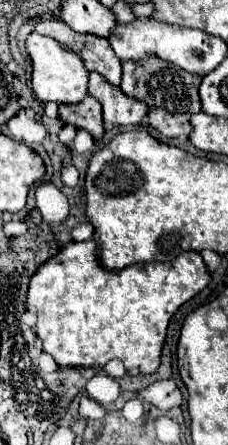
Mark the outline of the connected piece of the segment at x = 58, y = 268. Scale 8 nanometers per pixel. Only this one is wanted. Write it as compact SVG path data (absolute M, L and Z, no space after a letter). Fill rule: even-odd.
M93 239L83 243L71 241L31 277L25 305L37 313L37 337L43 341L43 351L49 353L59 367L103 367L111 359L119 359L129 373L155 373L161 363L161 349L171 317L209 281L211 273L197 251L185 251L165 263L157 261L109 271L101 265Z

